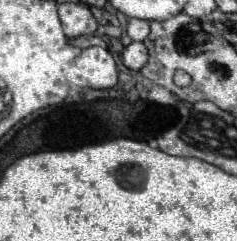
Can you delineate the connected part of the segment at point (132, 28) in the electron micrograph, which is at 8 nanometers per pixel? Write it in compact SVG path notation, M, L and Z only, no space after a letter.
M131 18L129 24L127 24L127 34L129 34L131 40L145 40L147 34L149 34L149 22Z

